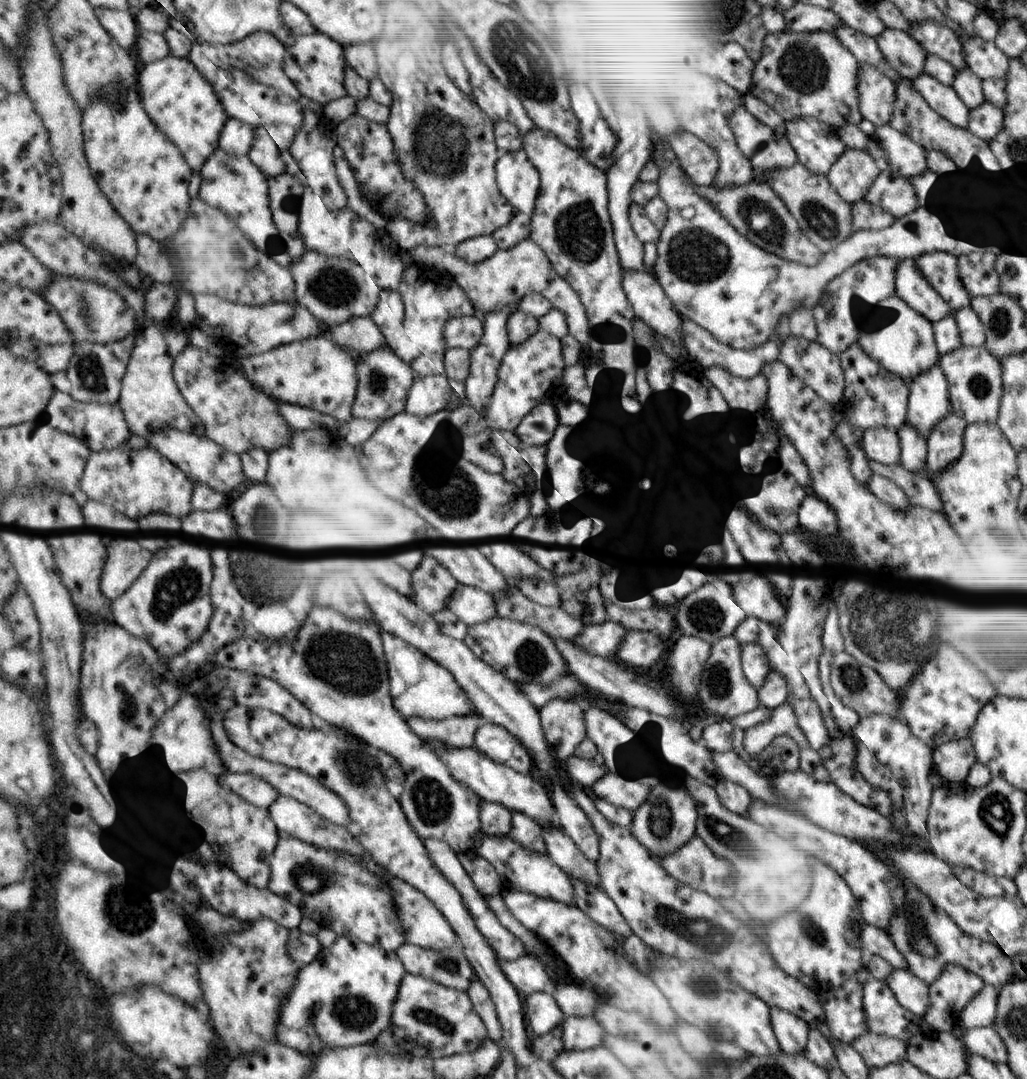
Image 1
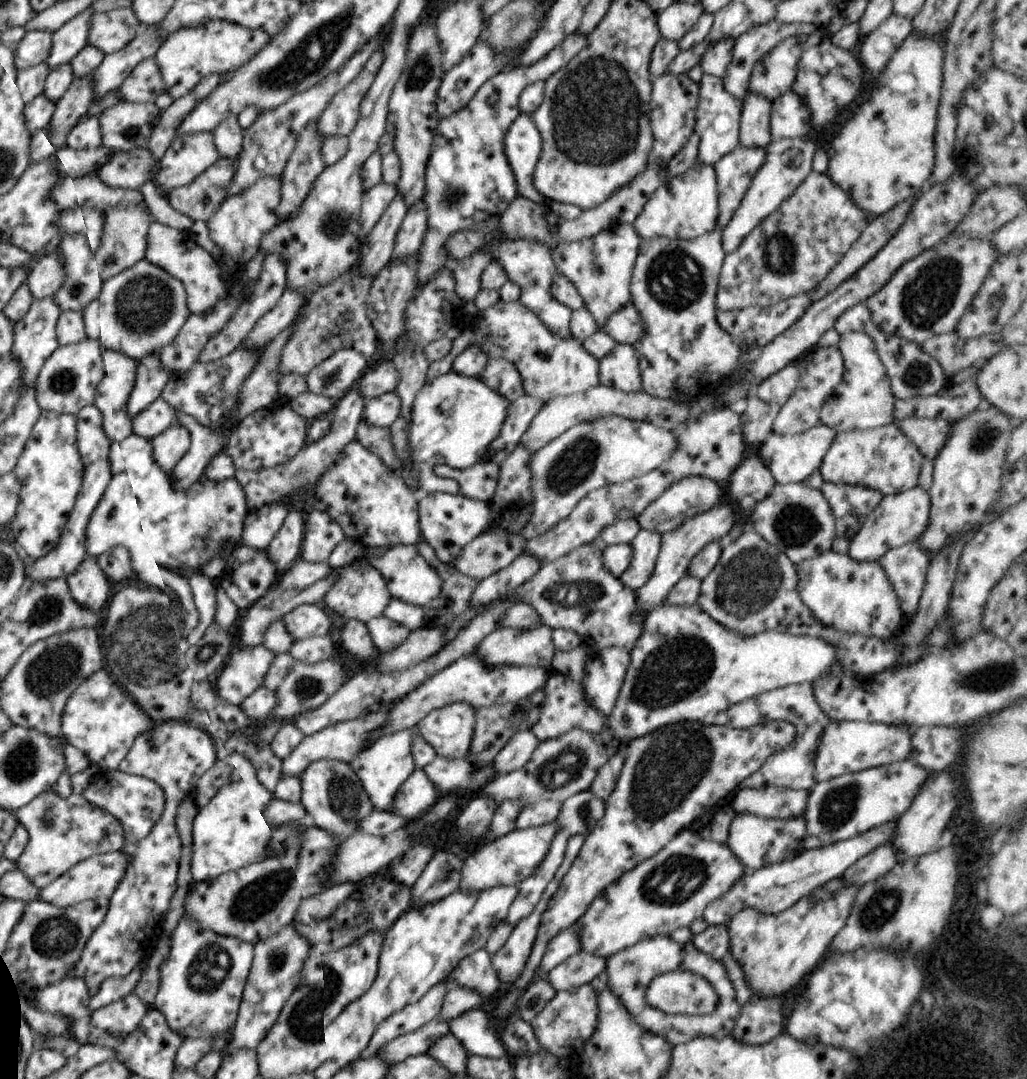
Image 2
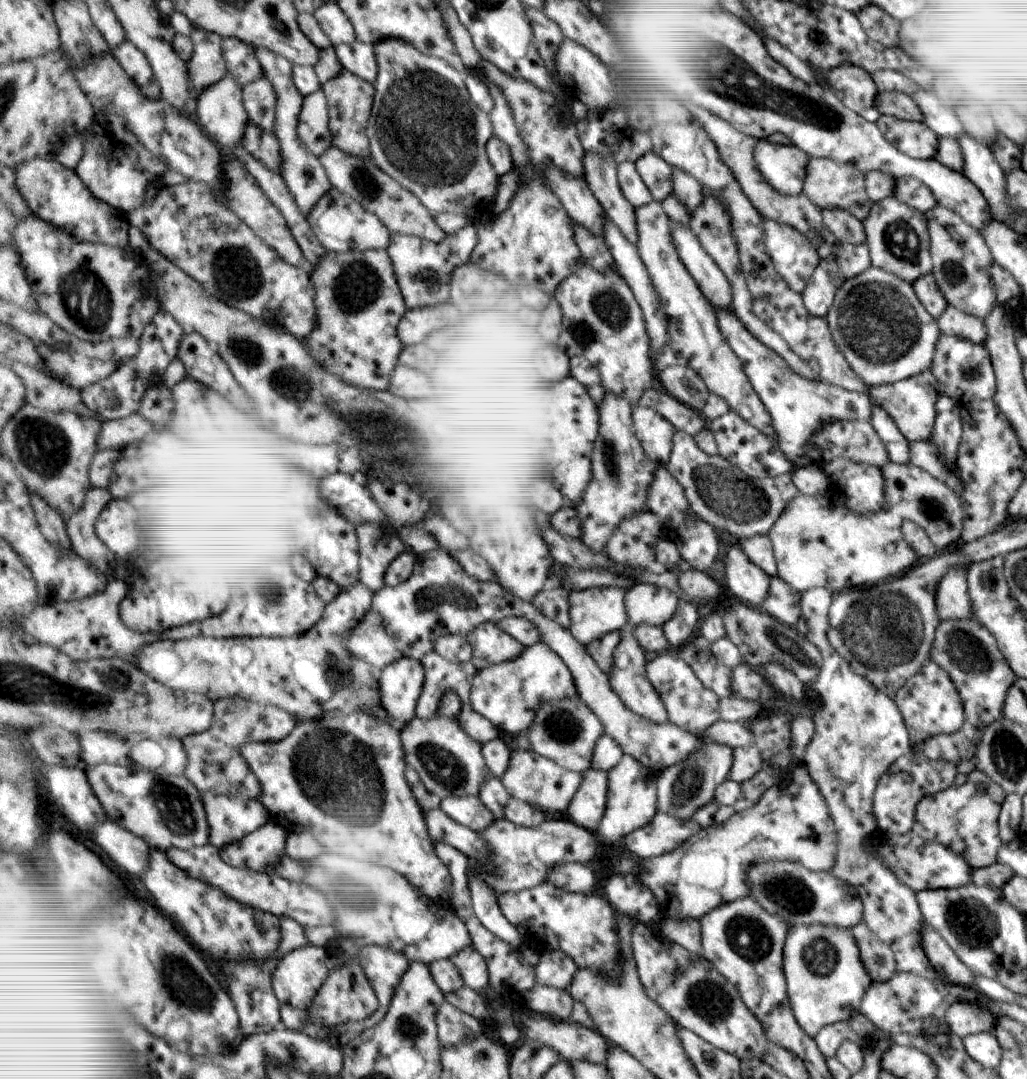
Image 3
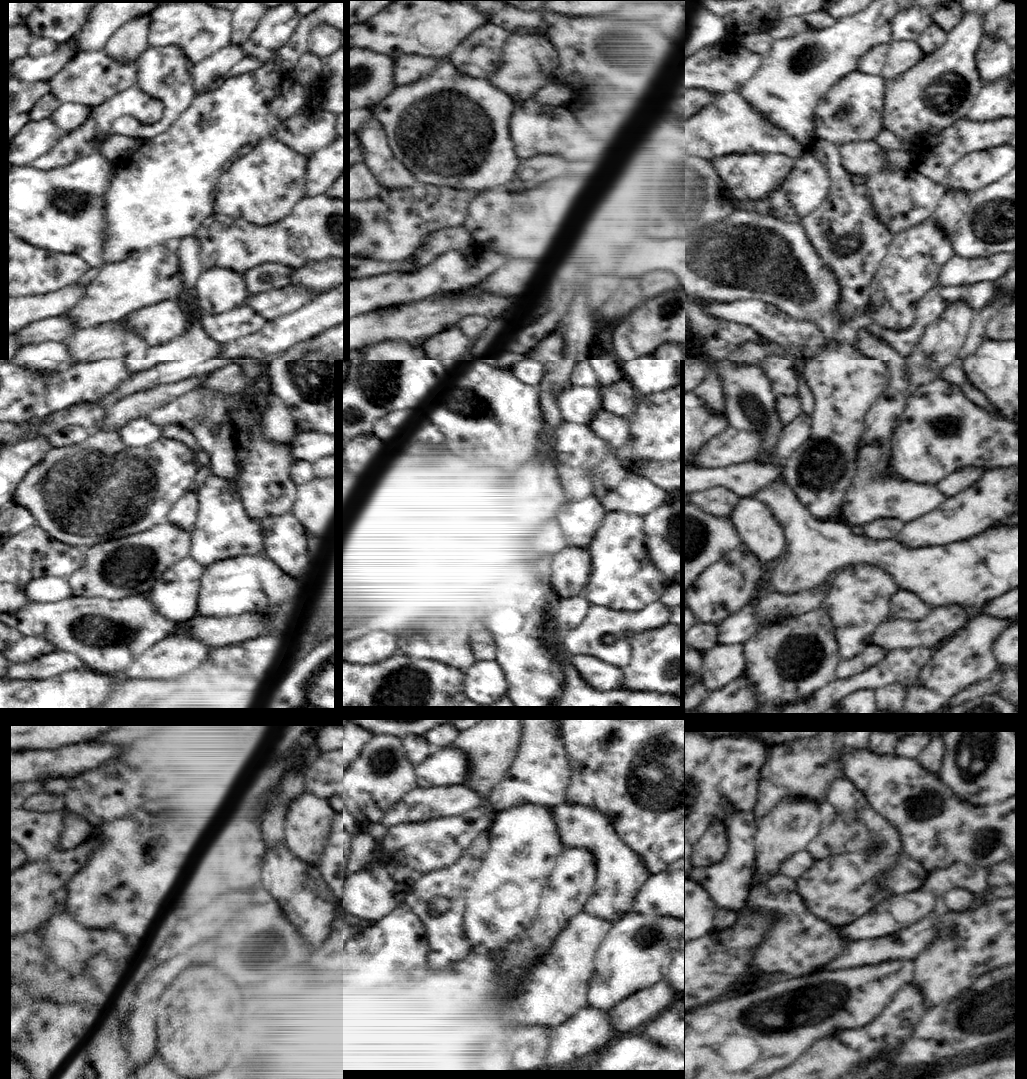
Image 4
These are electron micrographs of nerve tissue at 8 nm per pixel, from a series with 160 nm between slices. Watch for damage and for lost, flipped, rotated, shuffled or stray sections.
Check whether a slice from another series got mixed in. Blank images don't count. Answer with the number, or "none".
none

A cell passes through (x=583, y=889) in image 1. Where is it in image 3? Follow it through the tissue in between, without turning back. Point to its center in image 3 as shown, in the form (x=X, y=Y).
(x=575, y=878)

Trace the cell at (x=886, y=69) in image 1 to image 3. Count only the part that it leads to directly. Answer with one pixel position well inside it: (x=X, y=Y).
(x=941, y=119)

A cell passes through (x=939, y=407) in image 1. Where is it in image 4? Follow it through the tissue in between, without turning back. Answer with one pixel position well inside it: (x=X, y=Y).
(x=538, y=129)

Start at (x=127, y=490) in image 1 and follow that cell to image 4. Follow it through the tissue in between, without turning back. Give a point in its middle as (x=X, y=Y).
(x=309, y=818)

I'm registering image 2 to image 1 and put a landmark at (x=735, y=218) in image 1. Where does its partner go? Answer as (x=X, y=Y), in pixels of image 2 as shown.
(x=298, y=186)

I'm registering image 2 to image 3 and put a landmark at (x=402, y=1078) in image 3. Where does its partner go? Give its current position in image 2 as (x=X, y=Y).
(x=620, y=1065)

